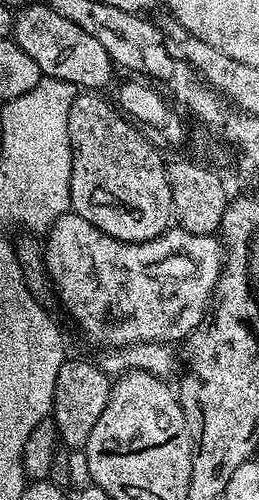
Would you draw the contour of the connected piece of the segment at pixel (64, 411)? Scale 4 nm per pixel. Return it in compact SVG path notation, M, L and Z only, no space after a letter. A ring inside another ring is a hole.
M69 357L58 368L58 380L54 380L54 400L52 401L51 421L55 422L56 430L60 433L60 441L72 452L83 451L90 440L90 432L94 432L94 424L98 424L98 416L102 416L102 408L110 400L113 379L101 370L95 361L87 362L84 358Z

